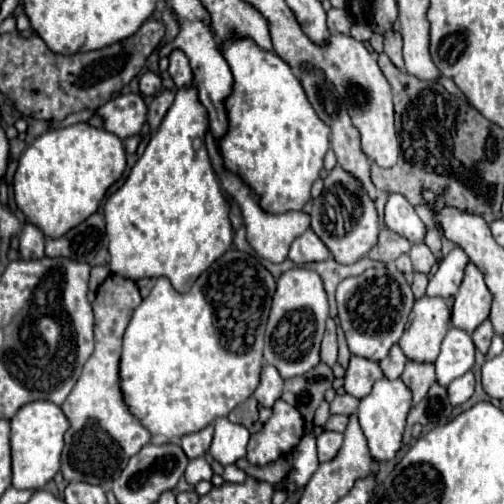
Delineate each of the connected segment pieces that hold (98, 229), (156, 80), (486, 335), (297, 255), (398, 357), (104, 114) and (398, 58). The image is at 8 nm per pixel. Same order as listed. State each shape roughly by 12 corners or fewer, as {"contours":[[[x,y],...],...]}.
{"contours":[[[91,214],[57,240],[45,256],[91,264],[103,246],[105,220]],[[145,72],[139,78],[143,96],[161,92],[161,78],[155,72]],[[485,320],[471,334],[473,344],[483,354],[489,350],[493,326]],[[311,228],[293,240],[289,260],[297,266],[329,258]],[[397,344],[379,362],[387,380],[403,374],[407,358]],[[121,94],[95,110],[121,140],[139,134],[147,106]],[[395,30],[385,32],[383,52],[403,68],[401,40]]]}

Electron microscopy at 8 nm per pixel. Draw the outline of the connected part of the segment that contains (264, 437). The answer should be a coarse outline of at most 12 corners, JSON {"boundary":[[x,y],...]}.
{"boundary":[[285,400],[249,438],[247,460],[267,466],[291,454],[303,416]]}

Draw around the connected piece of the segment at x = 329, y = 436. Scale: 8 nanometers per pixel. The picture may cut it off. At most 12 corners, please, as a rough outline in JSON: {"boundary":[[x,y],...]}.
{"boundary":[[321,432],[317,436],[319,462],[337,456],[343,444],[341,432]]}

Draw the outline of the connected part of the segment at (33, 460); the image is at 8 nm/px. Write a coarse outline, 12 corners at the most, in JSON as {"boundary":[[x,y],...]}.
{"boundary":[[37,400],[11,418],[13,488],[59,470],[67,418]]}

